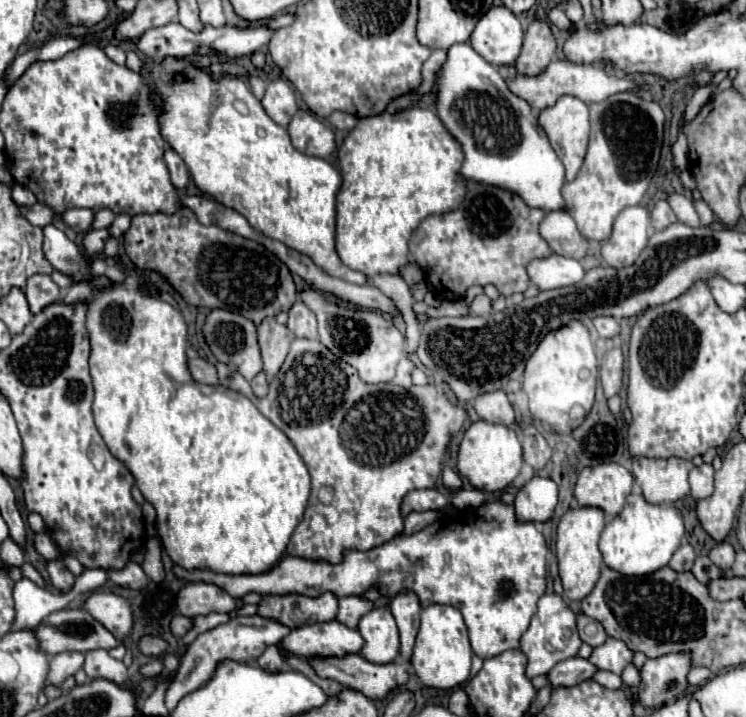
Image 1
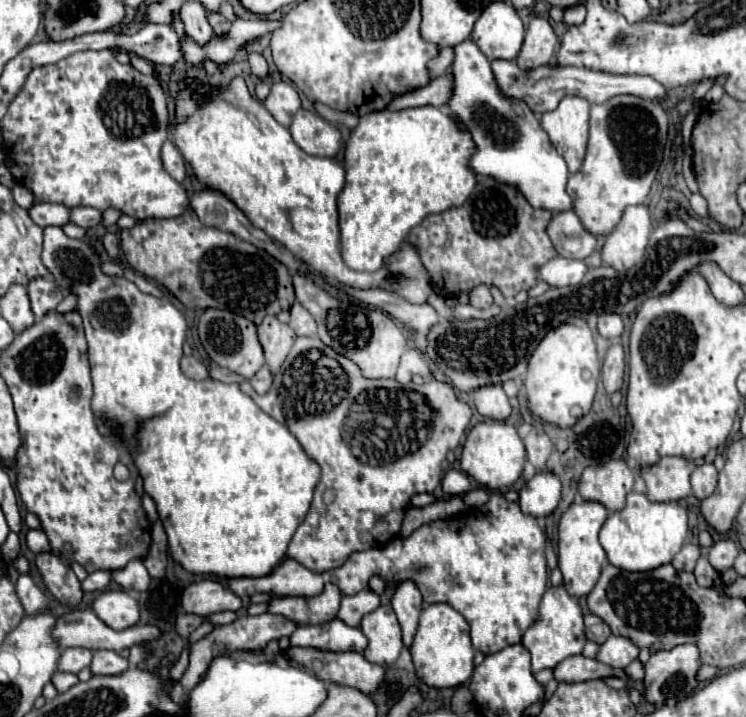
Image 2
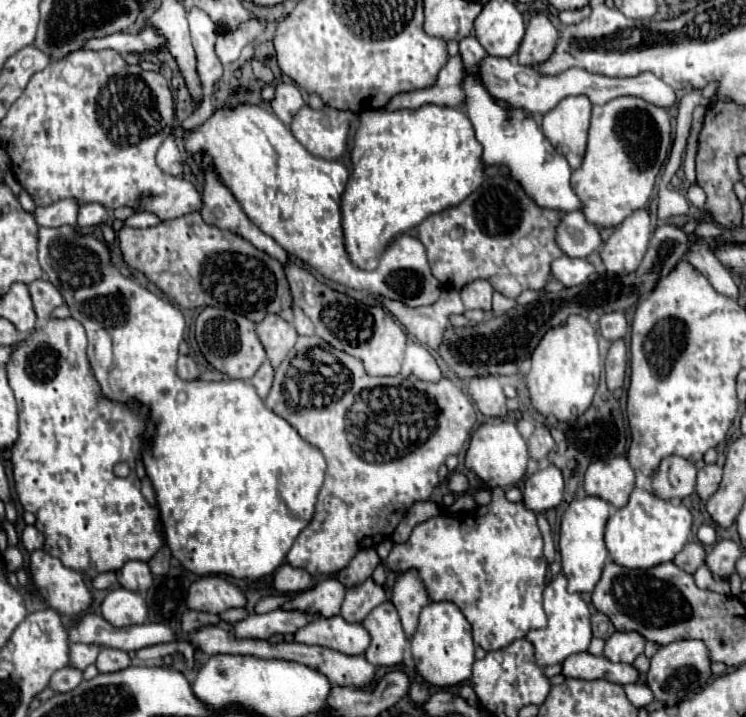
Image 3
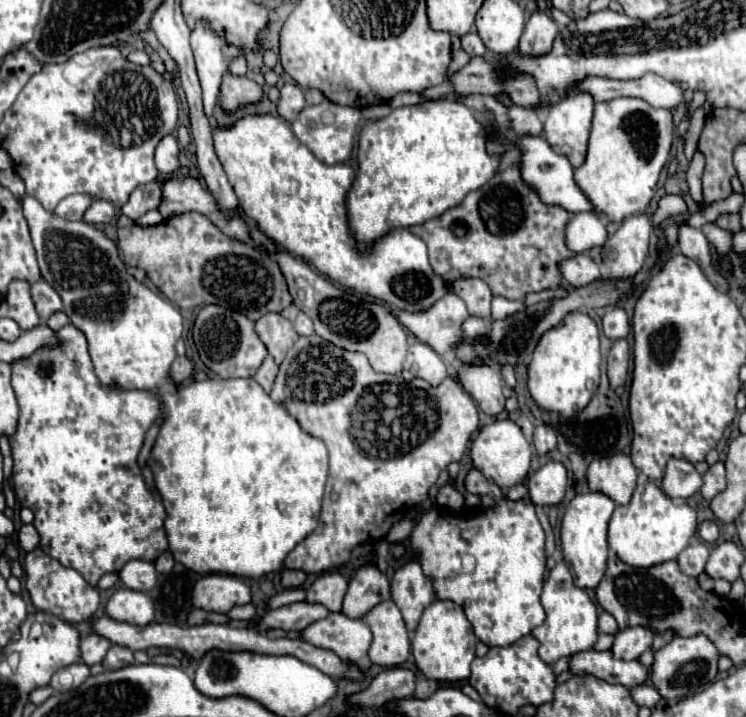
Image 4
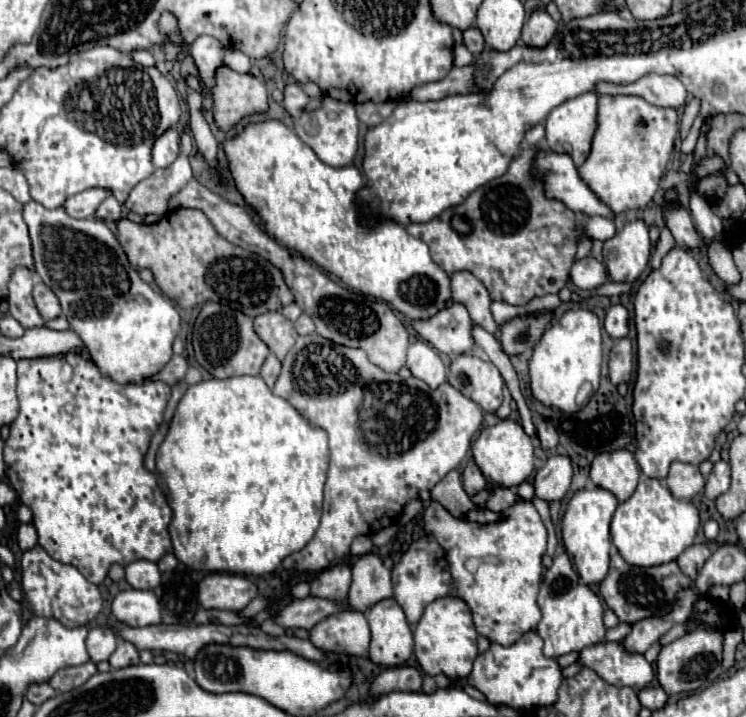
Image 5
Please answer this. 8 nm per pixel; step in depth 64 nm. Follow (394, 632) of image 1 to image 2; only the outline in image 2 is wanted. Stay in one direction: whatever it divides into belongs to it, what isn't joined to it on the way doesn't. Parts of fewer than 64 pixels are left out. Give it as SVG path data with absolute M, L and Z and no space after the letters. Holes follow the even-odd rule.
M378 606L374 612L362 618L360 630L368 638L364 658L372 664L390 666L402 652L402 634L396 614L390 606Z

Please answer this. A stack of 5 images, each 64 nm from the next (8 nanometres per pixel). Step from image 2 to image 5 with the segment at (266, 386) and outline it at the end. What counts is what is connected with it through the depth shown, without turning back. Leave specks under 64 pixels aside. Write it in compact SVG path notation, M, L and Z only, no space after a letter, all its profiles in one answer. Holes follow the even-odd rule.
M270 354L270 356L266 358L266 362L264 362L262 370L260 370L260 378L266 382L268 388L274 386L276 378L278 378L278 374L280 374L280 366L282 366L282 364L280 364L280 360L278 360L274 354Z

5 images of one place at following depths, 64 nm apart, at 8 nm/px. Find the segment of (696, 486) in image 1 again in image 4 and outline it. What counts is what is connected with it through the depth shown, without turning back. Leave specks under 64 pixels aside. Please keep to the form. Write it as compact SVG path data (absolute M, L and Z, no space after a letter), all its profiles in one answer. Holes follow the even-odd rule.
M716 462L714 466L708 468L708 472L702 476L704 484L700 488L700 494L706 500L712 500L718 492L722 492L726 488L726 480L724 480L724 464Z

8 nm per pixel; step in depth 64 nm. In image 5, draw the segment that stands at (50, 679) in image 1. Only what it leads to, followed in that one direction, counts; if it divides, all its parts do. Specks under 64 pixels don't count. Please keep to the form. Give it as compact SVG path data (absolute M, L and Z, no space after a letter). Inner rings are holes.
M92 628L86 638L86 650L88 650L90 662L98 664L102 660L108 660L116 644L118 644L118 638L110 628Z

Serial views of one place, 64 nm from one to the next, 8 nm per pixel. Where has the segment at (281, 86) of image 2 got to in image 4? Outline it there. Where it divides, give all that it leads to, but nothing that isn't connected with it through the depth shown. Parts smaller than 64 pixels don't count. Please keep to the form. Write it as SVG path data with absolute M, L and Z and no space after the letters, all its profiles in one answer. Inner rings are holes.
M284 84L280 88L280 100L278 100L278 114L286 120L292 122L298 112L306 106L304 102L304 92L298 84Z

